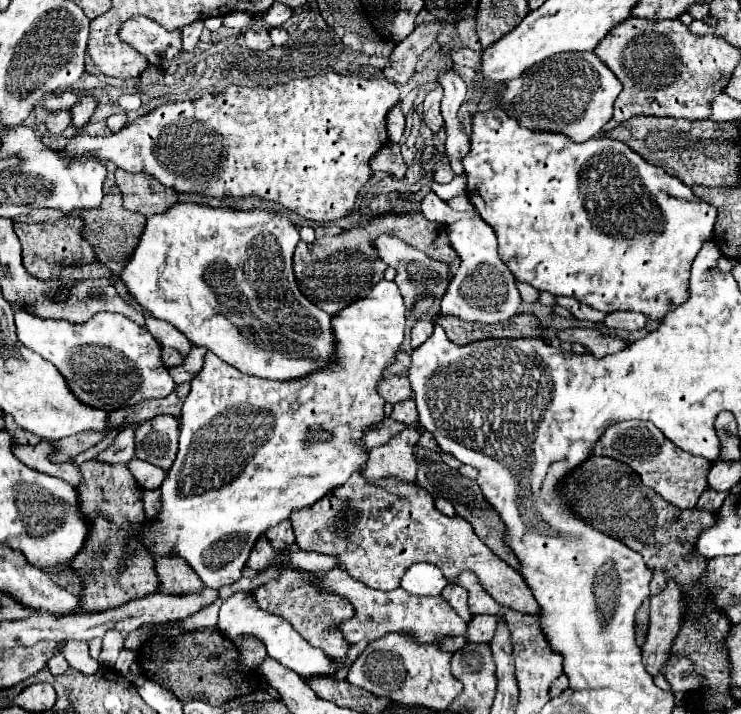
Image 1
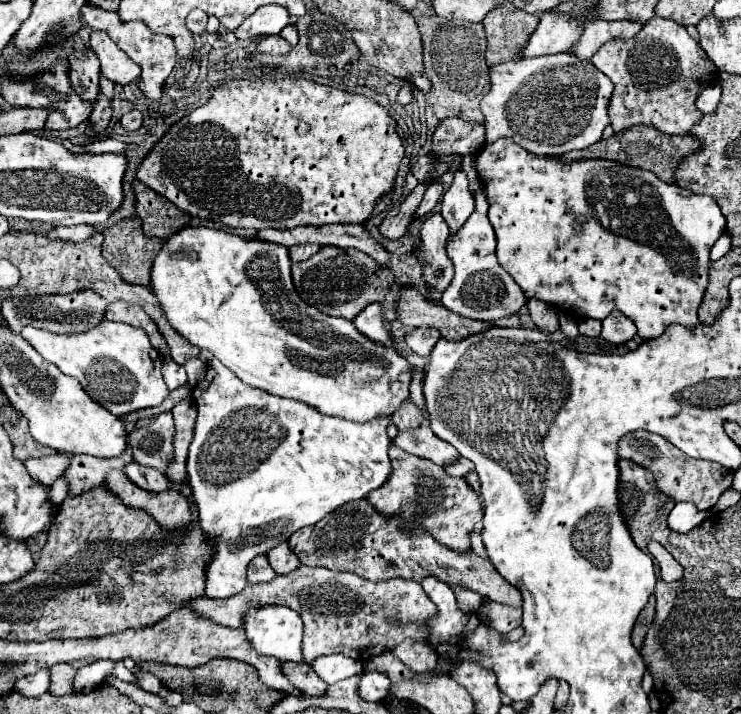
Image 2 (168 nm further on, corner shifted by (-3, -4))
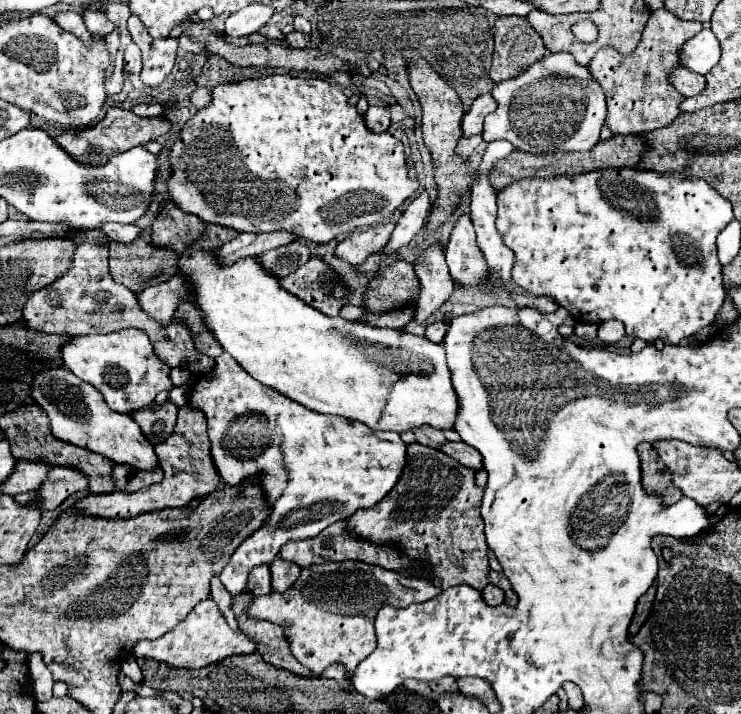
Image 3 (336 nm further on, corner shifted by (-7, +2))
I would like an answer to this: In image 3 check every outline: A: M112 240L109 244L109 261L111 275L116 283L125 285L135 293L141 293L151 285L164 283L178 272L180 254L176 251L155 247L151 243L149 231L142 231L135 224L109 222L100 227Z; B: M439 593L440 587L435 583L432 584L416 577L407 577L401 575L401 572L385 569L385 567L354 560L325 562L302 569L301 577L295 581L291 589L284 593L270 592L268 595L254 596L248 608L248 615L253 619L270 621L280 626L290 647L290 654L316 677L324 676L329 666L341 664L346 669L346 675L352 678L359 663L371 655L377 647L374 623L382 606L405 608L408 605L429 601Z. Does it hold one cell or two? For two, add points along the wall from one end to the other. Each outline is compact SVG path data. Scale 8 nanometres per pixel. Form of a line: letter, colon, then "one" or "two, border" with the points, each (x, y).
A: two, border (143, 231), (128, 243), (112, 242)
B: one

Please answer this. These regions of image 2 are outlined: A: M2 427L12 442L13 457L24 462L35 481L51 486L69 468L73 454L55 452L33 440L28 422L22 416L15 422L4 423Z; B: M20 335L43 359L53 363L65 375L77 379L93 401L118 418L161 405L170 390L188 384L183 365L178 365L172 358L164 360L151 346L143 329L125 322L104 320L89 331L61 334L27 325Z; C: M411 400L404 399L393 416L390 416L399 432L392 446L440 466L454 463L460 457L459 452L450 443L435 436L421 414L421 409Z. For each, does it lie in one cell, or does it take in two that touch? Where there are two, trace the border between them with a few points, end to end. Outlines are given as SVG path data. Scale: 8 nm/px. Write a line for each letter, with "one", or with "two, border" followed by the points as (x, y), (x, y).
A: two, border (55, 452), (45, 456), (29, 457), (24, 462)
B: two, border (164, 360), (161, 368), (162, 379), (170, 389)
C: two, border (425, 422), (414, 428), (398, 431)

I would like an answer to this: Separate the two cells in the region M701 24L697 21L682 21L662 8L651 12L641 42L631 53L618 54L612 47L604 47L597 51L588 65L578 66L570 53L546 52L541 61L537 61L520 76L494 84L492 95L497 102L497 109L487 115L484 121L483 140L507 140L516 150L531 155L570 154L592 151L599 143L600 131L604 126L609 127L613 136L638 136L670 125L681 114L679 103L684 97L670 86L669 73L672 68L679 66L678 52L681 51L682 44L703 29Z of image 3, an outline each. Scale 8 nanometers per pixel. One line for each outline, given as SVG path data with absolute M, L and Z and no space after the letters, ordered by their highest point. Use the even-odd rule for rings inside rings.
M662 8L654 10L643 30L641 42L628 54L618 54L612 47L597 51L586 67L605 94L607 113L604 126L614 135L655 131L673 123L681 114L679 103L684 99L669 84L669 73L679 66L678 52L682 44L703 29L697 21L682 21Z
M546 52L541 61L537 61L520 76L494 84L492 95L497 102L497 109L487 115L484 121L482 138L486 142L507 140L516 150L531 155L587 152L592 151L599 143L600 131L604 127L607 113L605 94L601 85L590 75L588 68L578 66L570 53Z

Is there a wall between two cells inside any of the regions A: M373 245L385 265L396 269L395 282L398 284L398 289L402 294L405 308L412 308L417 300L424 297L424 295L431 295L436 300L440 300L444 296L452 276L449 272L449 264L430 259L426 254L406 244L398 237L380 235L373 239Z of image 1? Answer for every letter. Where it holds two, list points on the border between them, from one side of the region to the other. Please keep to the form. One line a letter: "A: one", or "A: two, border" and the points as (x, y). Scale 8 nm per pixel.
A: one

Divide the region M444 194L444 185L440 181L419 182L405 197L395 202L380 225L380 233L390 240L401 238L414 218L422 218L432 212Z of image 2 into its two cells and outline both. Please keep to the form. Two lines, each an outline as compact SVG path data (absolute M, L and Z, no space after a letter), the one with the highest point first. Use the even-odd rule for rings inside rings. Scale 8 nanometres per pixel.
M440 181L430 182L429 188L425 191L423 200L421 200L421 205L419 205L419 209L415 212L415 218L423 219L427 213L432 212L431 210L438 205L438 201L440 201L443 194L444 185Z
M419 182L405 199L399 199L399 205L397 205L397 201L389 208L385 219L380 225L380 233L383 236L388 237L390 240L397 240L406 233L407 227L414 220L415 212L419 209L421 200L423 200L424 193L429 185L430 182Z

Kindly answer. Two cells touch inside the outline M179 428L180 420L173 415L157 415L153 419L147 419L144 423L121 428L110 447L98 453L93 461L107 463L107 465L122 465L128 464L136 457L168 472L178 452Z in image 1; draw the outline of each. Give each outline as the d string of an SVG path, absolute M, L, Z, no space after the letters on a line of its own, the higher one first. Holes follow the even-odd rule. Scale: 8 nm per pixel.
M157 415L137 424L135 457L168 472L178 452L179 428L180 420L173 415Z
M137 425L121 428L110 447L98 453L93 461L107 463L107 465L122 465L132 461L135 457L134 432L136 428Z

